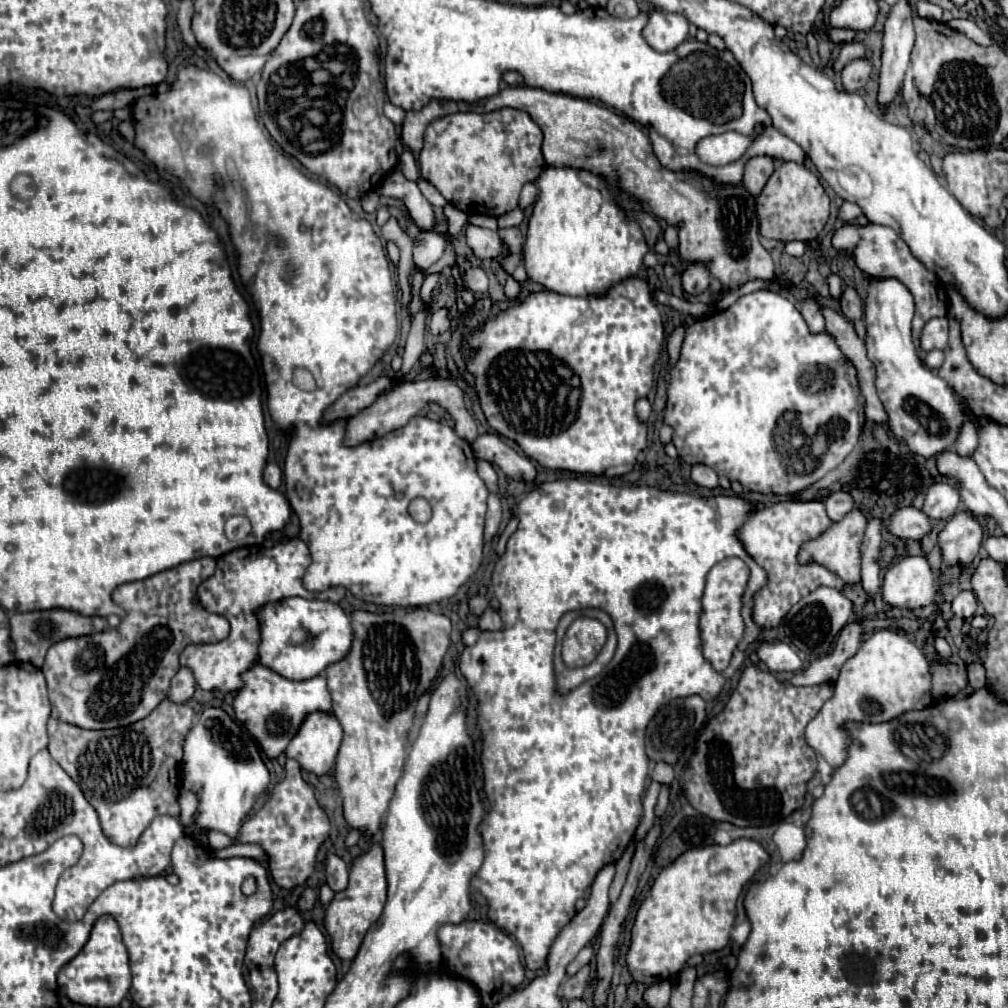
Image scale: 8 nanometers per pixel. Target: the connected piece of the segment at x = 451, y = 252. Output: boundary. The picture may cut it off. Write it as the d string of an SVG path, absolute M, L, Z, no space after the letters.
M447 242L445 252L443 252L443 256L439 258L439 262L435 262L431 268L424 270L424 274L428 276L431 272L441 272L443 268L451 268L451 266L455 264L455 258L457 258L455 248L453 248L453 244L451 244L451 242Z

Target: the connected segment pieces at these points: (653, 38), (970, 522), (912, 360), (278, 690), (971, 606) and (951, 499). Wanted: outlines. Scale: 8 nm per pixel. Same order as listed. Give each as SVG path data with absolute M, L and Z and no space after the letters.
M655 10L649 16L649 24L643 30L643 36L651 48L657 52L675 50L689 34L689 20L683 14L671 14Z
M959 510L951 522L939 532L943 564L969 566L977 556L985 538L983 524L969 512Z
M889 278L889 280L869 282L869 296L865 302L865 326L867 326L865 342L867 342L867 356L877 368L879 398L889 414L889 426L891 426L893 434L897 438L903 438L915 454L929 458L929 456L953 450L953 446L959 438L961 426L965 426L965 422L973 422L977 428L981 428L985 424L997 424L997 422L993 422L991 418L985 418L985 416L975 416L973 410L969 410L969 406L965 406L965 402L961 402L961 398L957 398L957 390L953 390L953 386L949 386L941 376L937 376L937 372L929 370L919 360L917 350L911 340L911 320L913 320L913 296L899 280Z
M257 664L243 674L243 680L245 680L245 686L243 690L237 692L233 702L235 716L255 736L255 740L259 742L259 746L269 758L277 758L287 748L287 744L295 738L297 730L301 728L301 722L305 722L309 714L313 712L333 714L331 694L327 690L325 676L315 676L311 680L295 682L295 680L283 678L281 674L273 672L271 668L263 664Z
M965 590L965 592L961 592L961 594L953 600L951 608L953 608L953 614L955 614L955 616L963 618L965 622L971 622L973 616L975 616L975 610L977 610L977 598L975 598L973 592Z
M935 482L929 486L923 512L929 514L933 520L949 518L959 508L959 488L957 484L949 482Z

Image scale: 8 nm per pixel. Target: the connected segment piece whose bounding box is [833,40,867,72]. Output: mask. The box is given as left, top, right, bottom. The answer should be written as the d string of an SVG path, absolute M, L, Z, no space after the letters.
M853 40L853 42L843 44L843 48L841 48L841 52L839 52L839 56L837 56L835 64L833 64L833 70L835 70L835 72L841 72L847 62L851 62L851 60L855 60L855 58L863 58L865 52L867 52L865 42Z

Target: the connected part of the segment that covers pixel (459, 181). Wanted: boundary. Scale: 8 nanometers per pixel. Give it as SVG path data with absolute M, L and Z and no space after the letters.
M503 108L489 114L457 112L437 118L427 126L425 146L419 154L419 172L451 206L469 216L493 214L497 218L517 208L523 184L533 182L543 172L541 142L541 128L521 110Z

